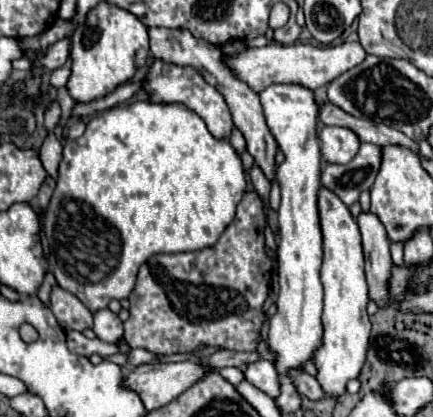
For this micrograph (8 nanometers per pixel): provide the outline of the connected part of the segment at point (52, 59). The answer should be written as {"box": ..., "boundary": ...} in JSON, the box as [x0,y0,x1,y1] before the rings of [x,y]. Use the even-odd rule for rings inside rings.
{"box":[38,38,70,70],"boundary":[[[62,38],[62,40],[58,40],[56,44],[52,44],[50,48],[48,48],[48,52],[44,54],[44,56],[40,56],[38,60],[48,68],[48,70],[56,70],[56,68],[60,68],[60,66],[64,66],[66,64],[66,60],[68,60],[68,54],[70,52],[70,38]]]}

